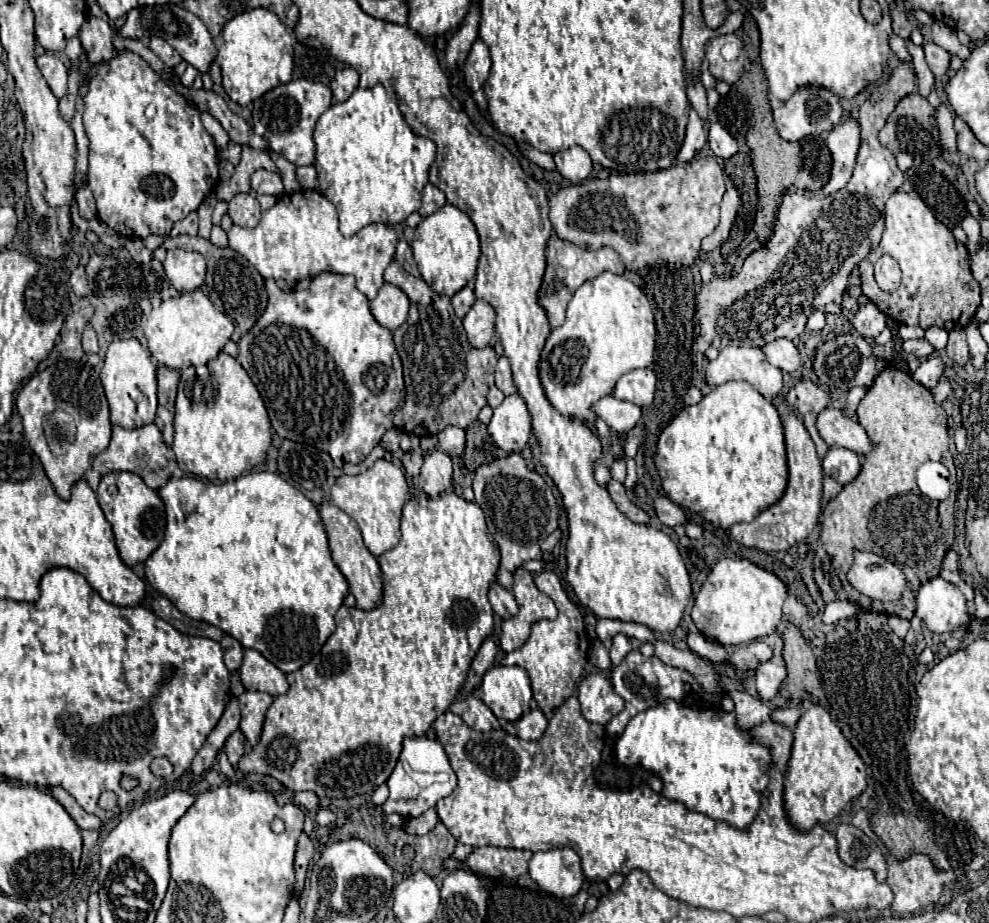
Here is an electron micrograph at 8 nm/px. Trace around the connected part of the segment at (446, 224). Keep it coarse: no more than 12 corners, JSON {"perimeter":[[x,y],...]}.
{"perimeter":[[445,204],[411,242],[421,278],[443,296],[475,278],[479,236]]}

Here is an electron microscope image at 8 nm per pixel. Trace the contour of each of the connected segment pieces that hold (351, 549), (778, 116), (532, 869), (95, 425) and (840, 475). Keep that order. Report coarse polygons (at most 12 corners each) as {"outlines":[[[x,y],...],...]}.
{"outlines":[[[319,506],[333,562],[359,610],[383,600],[381,568],[357,522]],[[815,86],[773,108],[781,138],[797,142],[841,122],[841,100]],[[569,846],[535,852],[529,876],[543,892],[575,896],[585,882]],[[65,360],[17,394],[63,500],[111,440],[93,366]],[[829,448],[823,470],[839,484],[849,484],[861,460],[847,448]]]}

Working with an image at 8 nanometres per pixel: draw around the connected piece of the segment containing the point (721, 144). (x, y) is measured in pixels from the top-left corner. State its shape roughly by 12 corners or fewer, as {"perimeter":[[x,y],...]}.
{"perimeter":[[719,122],[709,128],[709,146],[719,158],[737,152],[737,140]]}

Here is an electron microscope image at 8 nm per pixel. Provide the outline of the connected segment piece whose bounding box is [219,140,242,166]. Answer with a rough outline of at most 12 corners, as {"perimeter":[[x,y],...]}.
{"perimeter":[[230,140],[227,148],[220,152],[220,159],[226,159],[237,166],[241,146]]}

